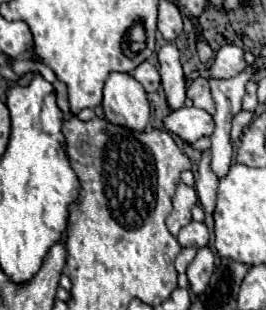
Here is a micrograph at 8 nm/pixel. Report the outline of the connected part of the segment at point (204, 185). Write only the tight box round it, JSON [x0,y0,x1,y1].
[195,149,217,215]

